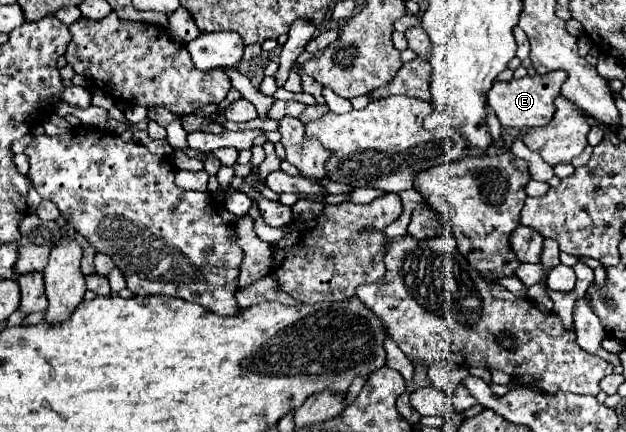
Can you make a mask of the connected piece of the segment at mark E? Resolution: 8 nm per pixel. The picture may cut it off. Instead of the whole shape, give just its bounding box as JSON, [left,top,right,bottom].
[486,72,566,128]

